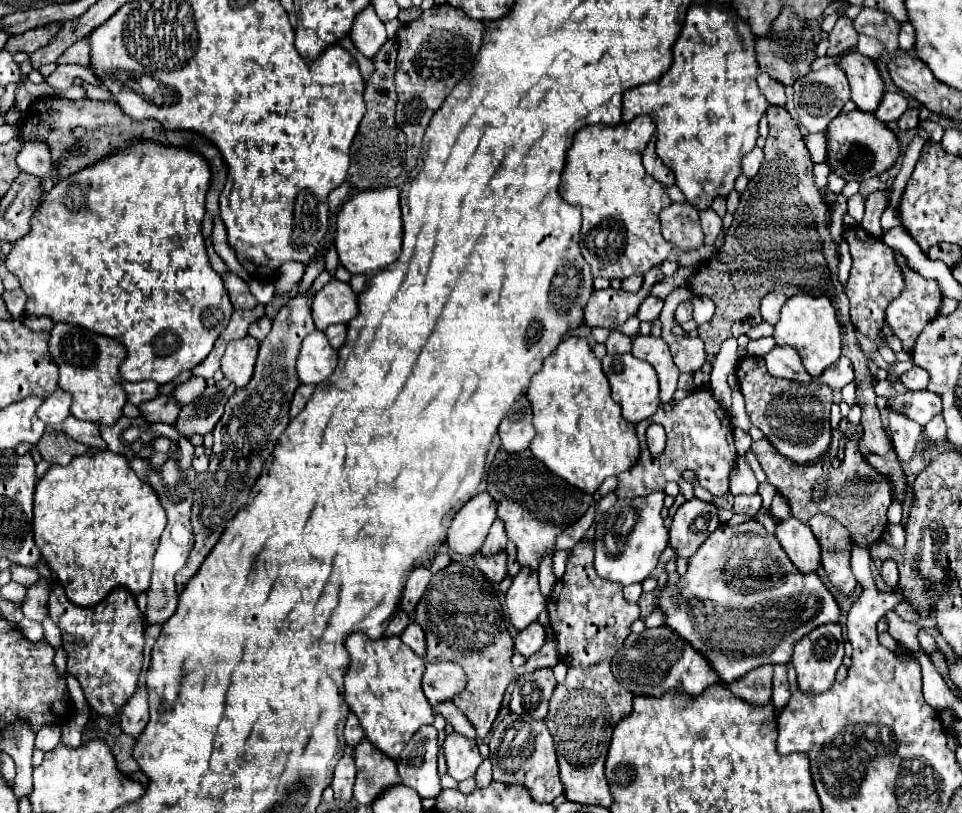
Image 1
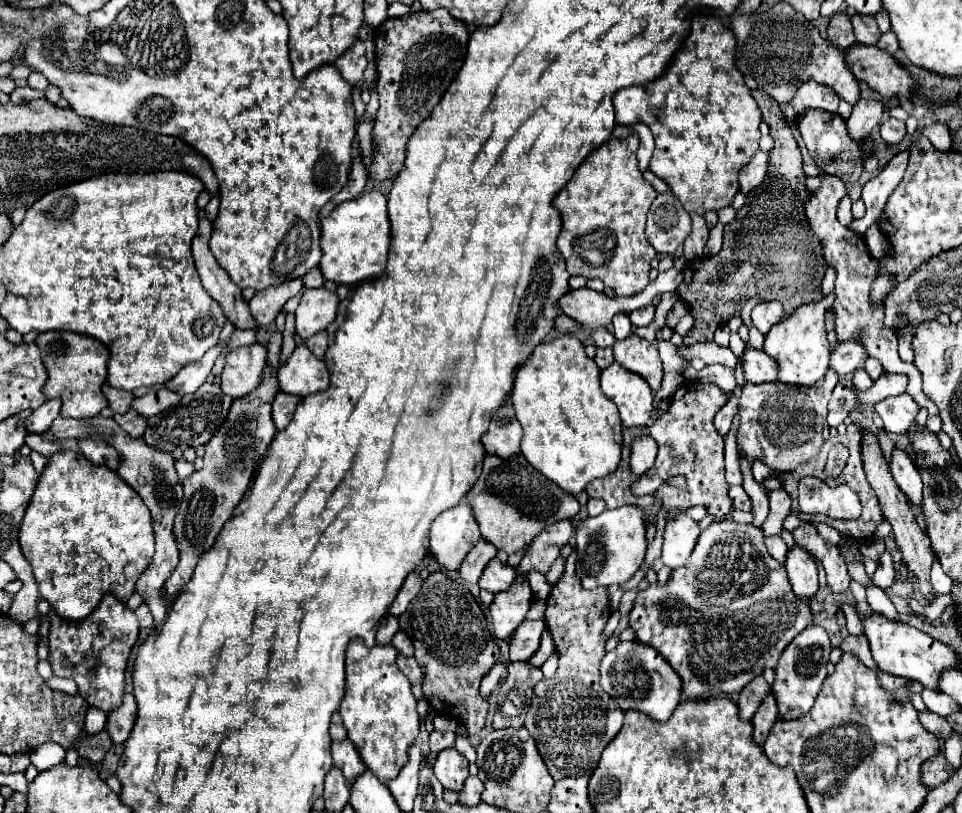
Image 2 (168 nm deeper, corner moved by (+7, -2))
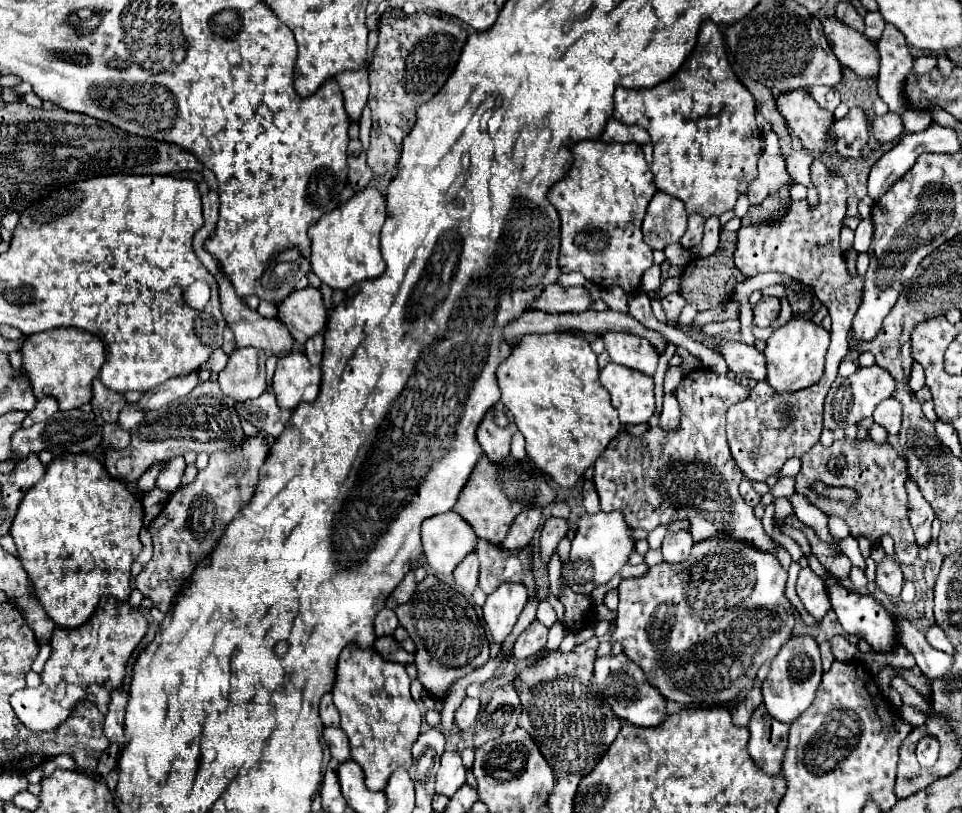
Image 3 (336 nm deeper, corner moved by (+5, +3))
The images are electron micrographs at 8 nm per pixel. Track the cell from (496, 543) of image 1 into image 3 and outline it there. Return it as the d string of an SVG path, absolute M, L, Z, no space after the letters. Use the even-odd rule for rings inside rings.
M469 553L453 571L455 583L467 591L473 593L477 589L477 579L479 579L479 559L475 559L475 553Z

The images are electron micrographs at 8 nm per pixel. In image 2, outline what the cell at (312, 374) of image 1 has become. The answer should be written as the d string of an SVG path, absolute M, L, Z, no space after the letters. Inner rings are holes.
M299 344L289 360L279 368L279 386L287 394L307 396L325 390L329 384L329 370L323 360L313 356L313 352Z

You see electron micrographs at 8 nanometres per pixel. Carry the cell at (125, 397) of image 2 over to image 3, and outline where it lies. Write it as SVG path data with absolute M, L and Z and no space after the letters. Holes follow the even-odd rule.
M95 377L91 407L93 407L93 413L99 415L105 423L113 423L119 417L119 411L125 407L125 397L115 395L113 391L107 391L103 383L99 383L99 377Z

